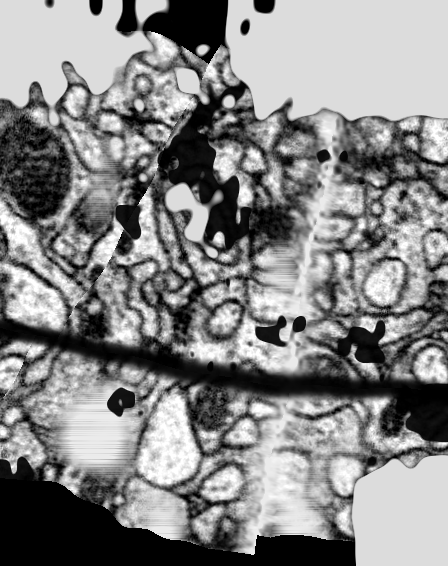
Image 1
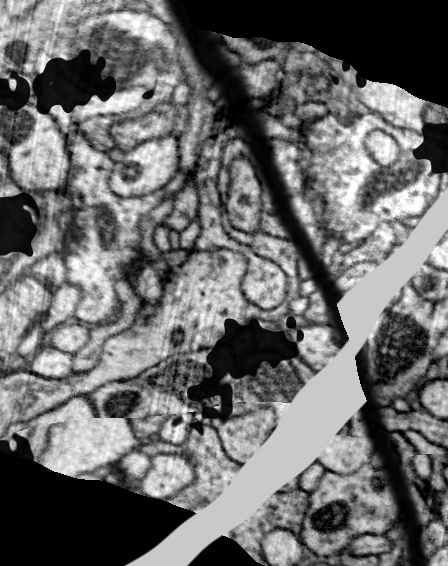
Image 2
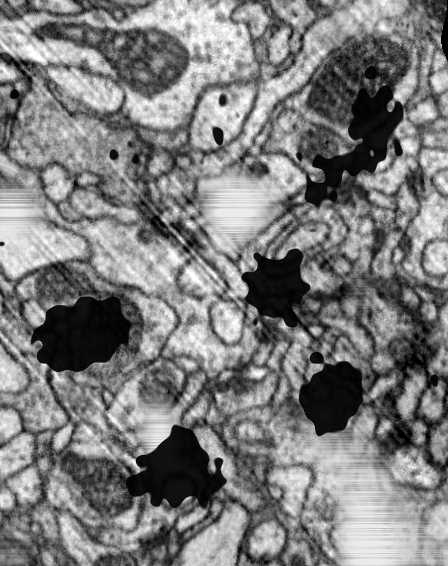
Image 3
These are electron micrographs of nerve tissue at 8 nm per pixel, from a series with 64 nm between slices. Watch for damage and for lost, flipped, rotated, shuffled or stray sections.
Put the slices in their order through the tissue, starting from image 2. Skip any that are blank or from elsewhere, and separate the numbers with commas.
2, 1, 3

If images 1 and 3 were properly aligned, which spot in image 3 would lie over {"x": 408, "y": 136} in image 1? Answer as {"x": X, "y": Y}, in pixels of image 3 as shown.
{"x": 390, "y": 431}

